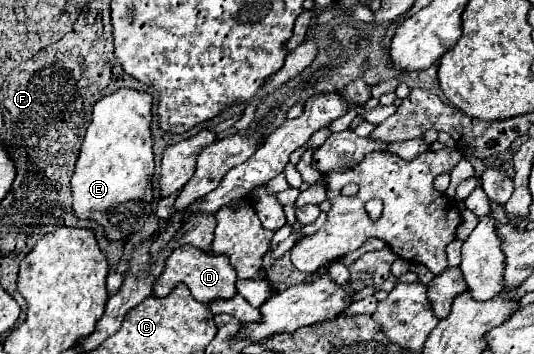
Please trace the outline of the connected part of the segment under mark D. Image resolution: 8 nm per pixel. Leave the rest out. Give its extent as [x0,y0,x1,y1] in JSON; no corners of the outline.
[154,246,236,304]

